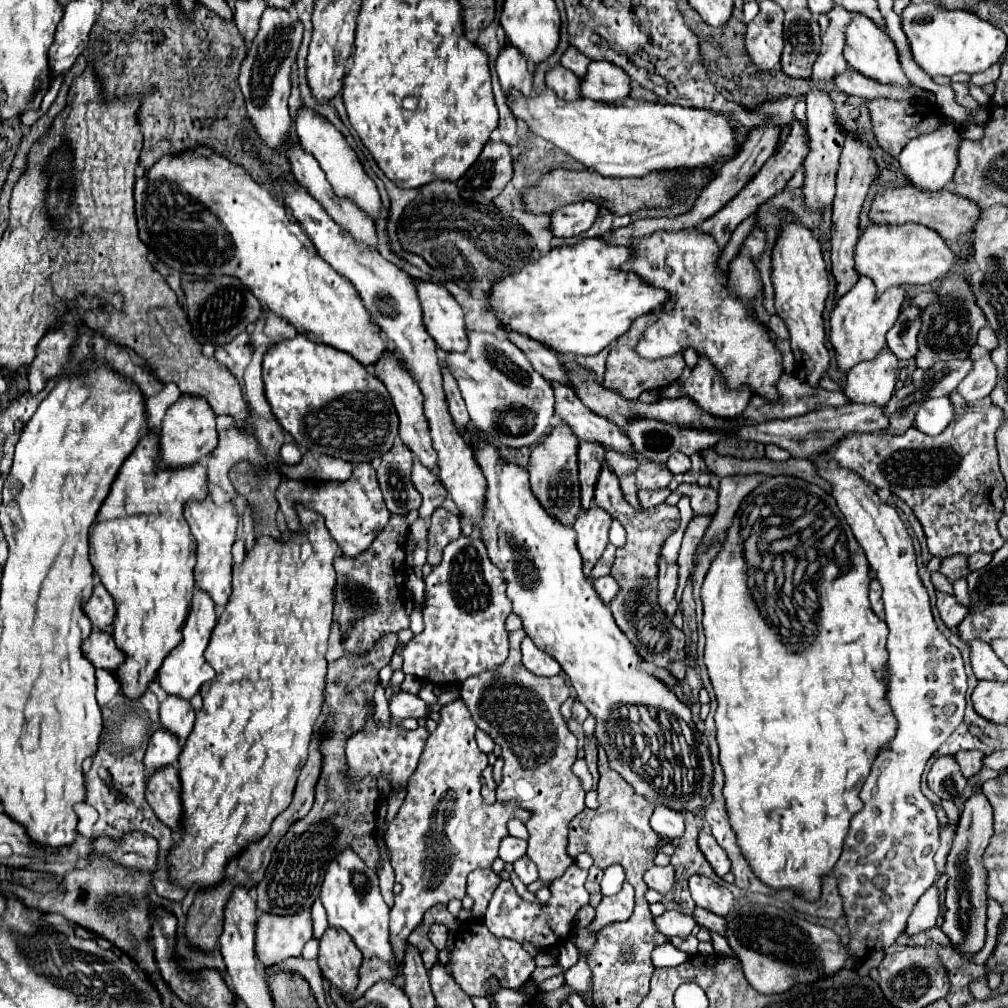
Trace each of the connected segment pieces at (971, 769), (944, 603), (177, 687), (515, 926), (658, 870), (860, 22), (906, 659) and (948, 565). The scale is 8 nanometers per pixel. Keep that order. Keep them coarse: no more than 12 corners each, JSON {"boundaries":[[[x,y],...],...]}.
{"boundaries":[[[958,751],[954,759],[964,777],[982,767],[982,751]],[[936,591],[936,607],[948,627],[968,615],[954,595]],[[204,591],[182,629],[182,643],[158,669],[168,695],[190,701],[214,677],[204,651],[216,625]],[[572,865],[548,903],[526,903],[506,879],[484,925],[540,951],[572,935],[588,871]],[[674,867],[648,869],[644,881],[650,889],[666,895],[676,877]],[[852,15],[844,59],[882,83],[912,85],[894,41],[872,19]],[[818,465],[876,571],[898,729],[834,865],[846,947],[886,951],[936,881],[920,791],[964,719],[940,633],[896,509]],[[966,555],[942,559],[940,571],[948,581],[970,573]]]}

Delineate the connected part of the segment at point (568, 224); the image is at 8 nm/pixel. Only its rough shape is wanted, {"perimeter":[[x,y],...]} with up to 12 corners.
{"perimeter":[[592,201],[570,203],[552,213],[556,237],[576,237],[600,217]]}

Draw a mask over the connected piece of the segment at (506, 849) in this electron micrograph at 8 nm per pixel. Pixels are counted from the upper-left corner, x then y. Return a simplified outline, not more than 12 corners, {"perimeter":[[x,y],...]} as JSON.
{"perimeter":[[506,837],[500,843],[500,859],[514,863],[526,855],[524,839]]}

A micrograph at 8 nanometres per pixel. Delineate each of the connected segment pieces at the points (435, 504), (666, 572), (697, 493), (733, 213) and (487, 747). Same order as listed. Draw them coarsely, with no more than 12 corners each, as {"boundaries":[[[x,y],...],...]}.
{"boundaries":[[[414,459],[412,483],[422,495],[420,517],[448,497],[446,487]],[[658,565],[658,603],[672,619],[678,565]],[[682,483],[666,503],[690,497],[694,515],[716,513],[718,493],[712,487]],[[796,119],[776,155],[700,225],[724,249],[740,221],[784,189],[810,143]],[[477,729],[475,739],[479,749],[489,754],[495,743],[484,731]]]}

